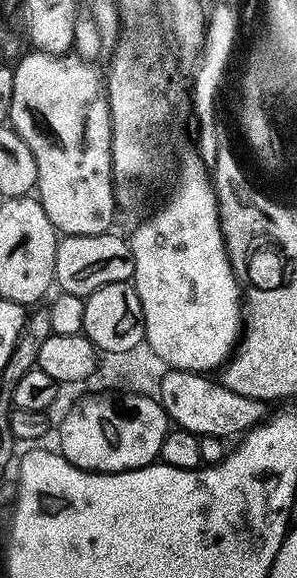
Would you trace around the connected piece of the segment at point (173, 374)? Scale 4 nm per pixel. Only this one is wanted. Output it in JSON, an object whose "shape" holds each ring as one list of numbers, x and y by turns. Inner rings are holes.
{"shape":[[170,368,160,383,157,397,165,413,178,428,191,431,197,436,231,439,231,436,243,435,261,424,269,413,266,402,231,391,212,376,187,372,185,369]]}

